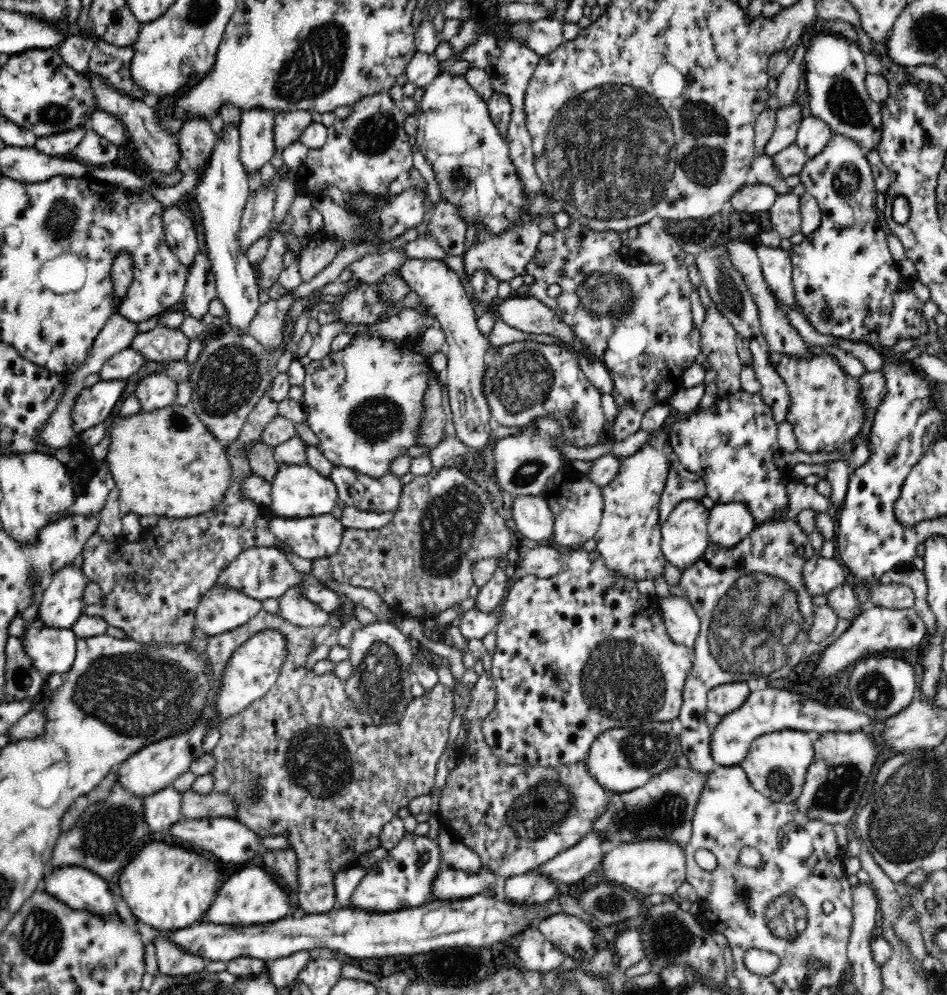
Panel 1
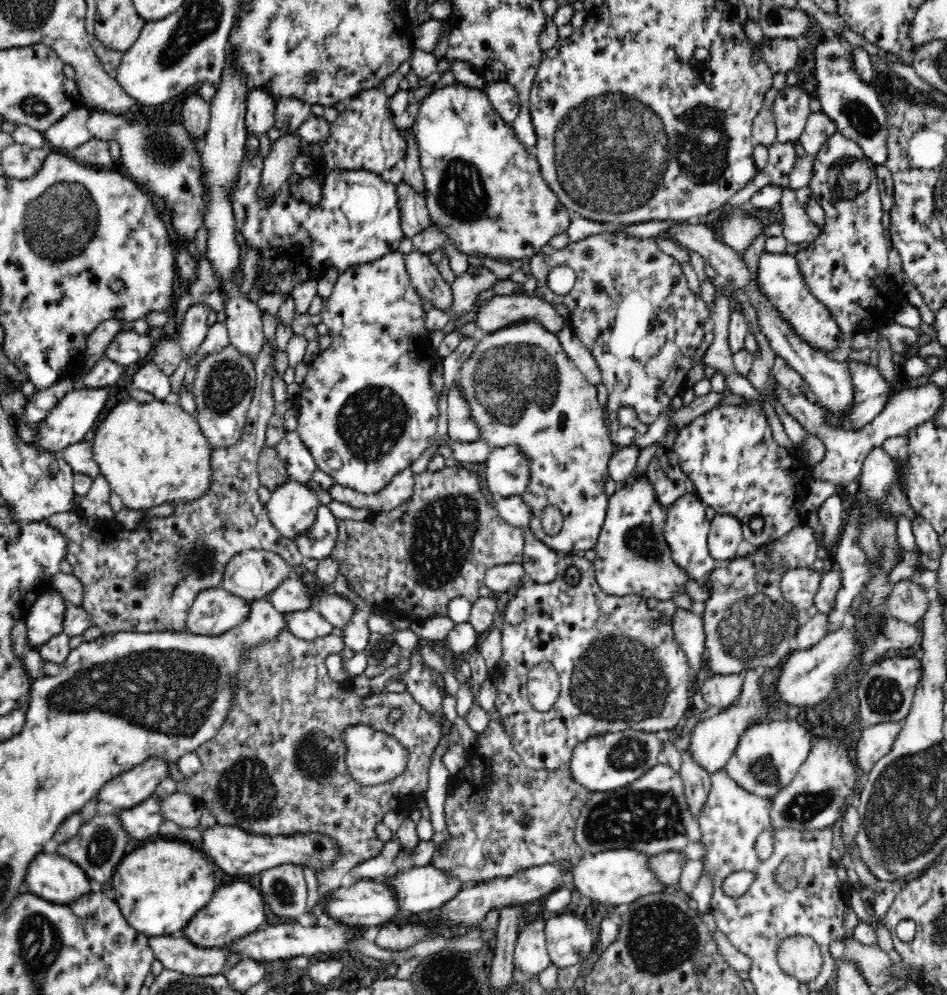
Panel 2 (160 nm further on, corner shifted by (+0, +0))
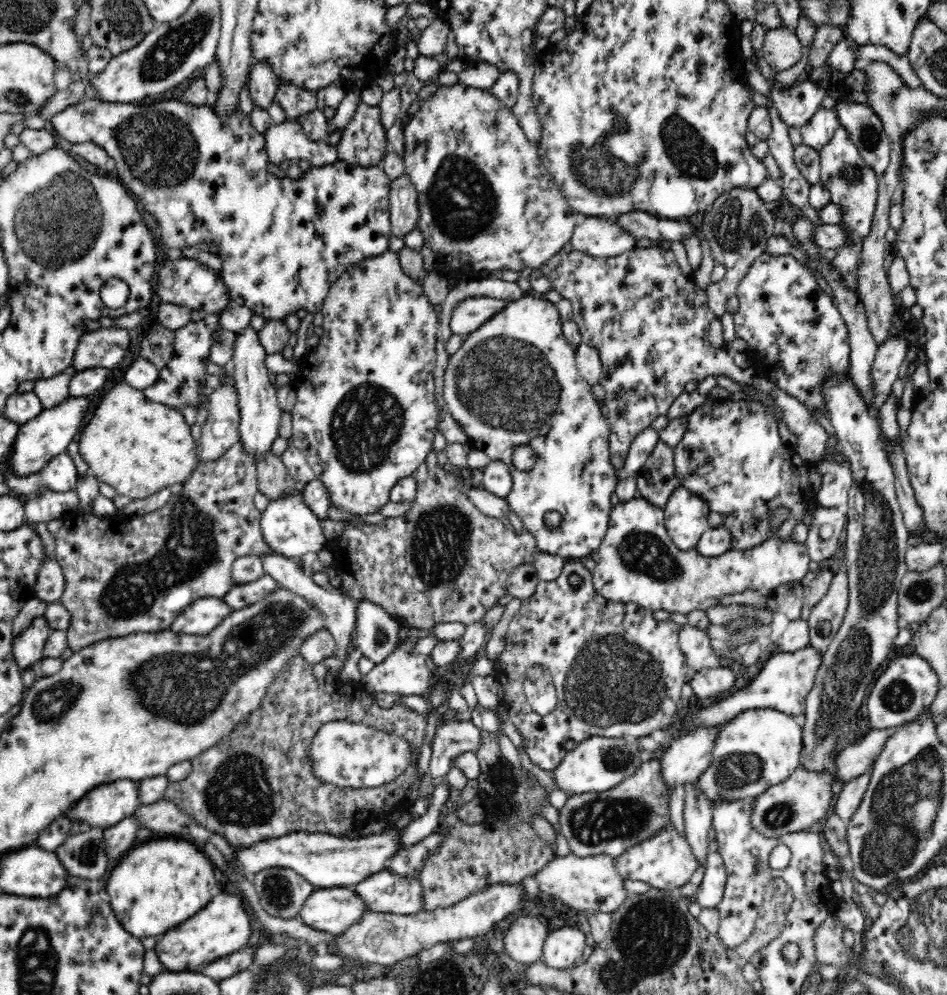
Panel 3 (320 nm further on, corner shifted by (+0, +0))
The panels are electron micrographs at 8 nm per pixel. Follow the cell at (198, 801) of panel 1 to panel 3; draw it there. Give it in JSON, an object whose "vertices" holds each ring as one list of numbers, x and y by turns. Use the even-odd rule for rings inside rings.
{"vertices":[[160,799,149,805,140,804,134,810,132,817,138,821,140,827,147,828,151,832,160,832,167,836,182,832,190,842,199,847,210,842,210,831,204,829,184,811,180,811,176,804,166,799]]}

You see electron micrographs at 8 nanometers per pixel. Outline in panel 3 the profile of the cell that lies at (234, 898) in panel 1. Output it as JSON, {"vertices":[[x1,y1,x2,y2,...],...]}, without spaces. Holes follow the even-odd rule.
{"vertices":[[224,886,206,908,186,922,170,928,158,937,153,948,166,972,200,973,207,964,239,951,250,938,250,920,242,906,242,896]]}

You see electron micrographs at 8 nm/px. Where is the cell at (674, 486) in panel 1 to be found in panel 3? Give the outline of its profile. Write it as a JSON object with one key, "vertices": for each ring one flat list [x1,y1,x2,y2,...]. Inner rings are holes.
{"vertices":[[659,442,635,480,638,496,663,510,672,492,681,486,675,475,673,448]]}

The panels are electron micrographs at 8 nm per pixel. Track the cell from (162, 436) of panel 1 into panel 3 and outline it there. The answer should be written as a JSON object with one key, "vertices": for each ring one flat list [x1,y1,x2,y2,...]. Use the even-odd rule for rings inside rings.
{"vertices":[[124,381,104,393,92,418,84,425,84,432,76,446,75,456,88,463,90,474,106,486,112,485,120,496,126,496,130,500,142,500,161,488,172,486,176,482,185,482,198,465,199,449,194,445,191,428,186,424,182,413,150,401,143,391,134,389]]}

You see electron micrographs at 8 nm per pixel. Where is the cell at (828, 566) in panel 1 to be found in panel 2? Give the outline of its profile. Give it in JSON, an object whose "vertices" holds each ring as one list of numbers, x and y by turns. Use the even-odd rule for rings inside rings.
{"vertices":[[797,568,786,571,780,580,780,591,788,606,796,611,799,623,807,620,806,609,813,604,822,574,812,568]]}

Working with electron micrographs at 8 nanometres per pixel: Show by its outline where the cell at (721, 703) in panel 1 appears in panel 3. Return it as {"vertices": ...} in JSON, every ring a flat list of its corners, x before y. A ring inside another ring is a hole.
{"vertices":[[721,665,715,668,704,666,698,672,691,672,687,682,695,694,694,700,707,702,730,692,734,680,730,667]]}

